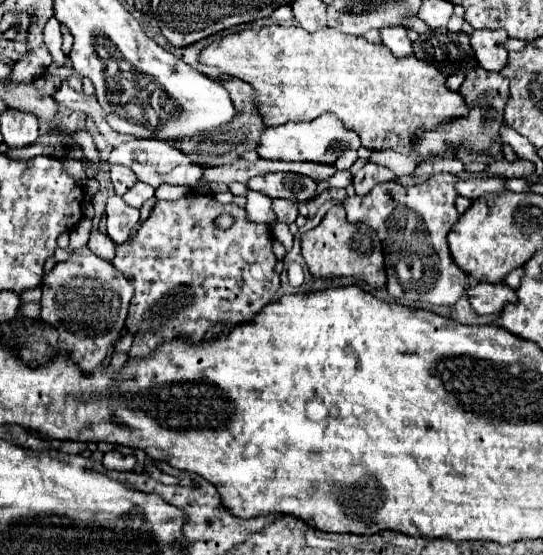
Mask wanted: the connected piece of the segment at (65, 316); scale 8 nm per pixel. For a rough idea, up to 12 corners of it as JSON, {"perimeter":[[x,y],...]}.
{"perimeter":[[82,247],[46,273],[40,315],[84,373],[124,327],[134,287]]}

